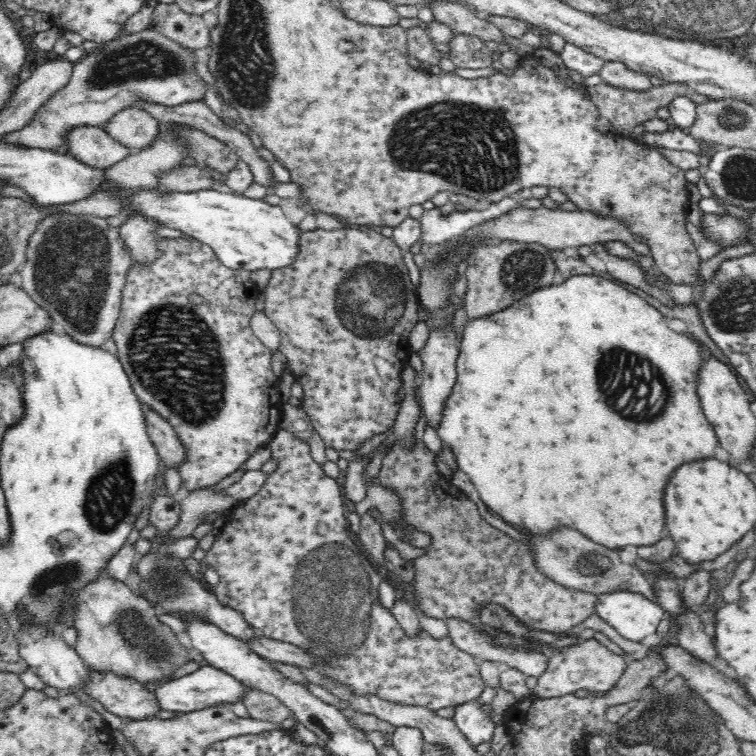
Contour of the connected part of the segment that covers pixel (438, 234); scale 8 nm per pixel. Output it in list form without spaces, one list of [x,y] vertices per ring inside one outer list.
[[[517,194],[517,198],[506,197],[481,211],[454,210],[450,215],[443,216],[437,207],[425,210],[419,218],[422,226],[422,242],[436,246],[448,238],[454,238],[454,236],[460,236],[464,232],[471,231],[482,223],[509,215],[520,207],[524,207],[523,201]]]

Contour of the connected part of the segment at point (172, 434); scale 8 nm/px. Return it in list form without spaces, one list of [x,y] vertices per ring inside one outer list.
[[[142,404],[142,411],[145,414],[146,430],[149,439],[156,447],[159,459],[169,467],[177,467],[186,458],[184,445],[180,442],[174,427],[149,406]]]

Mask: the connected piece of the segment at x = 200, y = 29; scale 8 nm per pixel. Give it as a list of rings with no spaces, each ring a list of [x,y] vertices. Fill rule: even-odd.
[[[174,2],[156,6],[151,29],[184,48],[196,50],[211,44],[211,30],[204,23],[203,16],[183,12]]]

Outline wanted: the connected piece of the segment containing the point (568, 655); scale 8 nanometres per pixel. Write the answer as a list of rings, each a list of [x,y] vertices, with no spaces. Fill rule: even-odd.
[[[594,638],[566,647],[558,652],[549,653],[548,657],[547,669],[538,677],[538,684],[532,690],[532,694],[538,699],[573,694],[576,690],[607,693],[612,690],[613,686],[616,686],[629,661],[625,656],[612,653]]]

